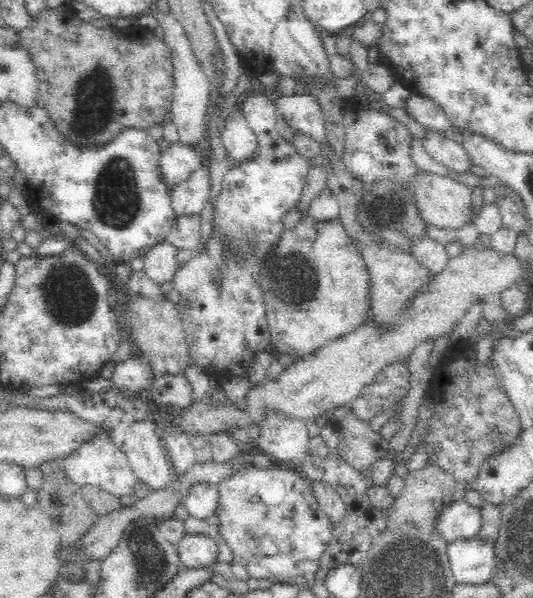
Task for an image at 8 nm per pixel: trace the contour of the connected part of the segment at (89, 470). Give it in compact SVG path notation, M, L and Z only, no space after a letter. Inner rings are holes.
M99 438L93 442L84 443L80 448L79 451L75 451L73 455L63 460L43 463L43 472L47 474L54 469L54 466L61 466L71 476L71 479L78 484L88 483L89 485L102 487L105 491L110 491L118 498L122 495L134 493L139 480L134 474L125 453L120 447L117 447L112 438Z

